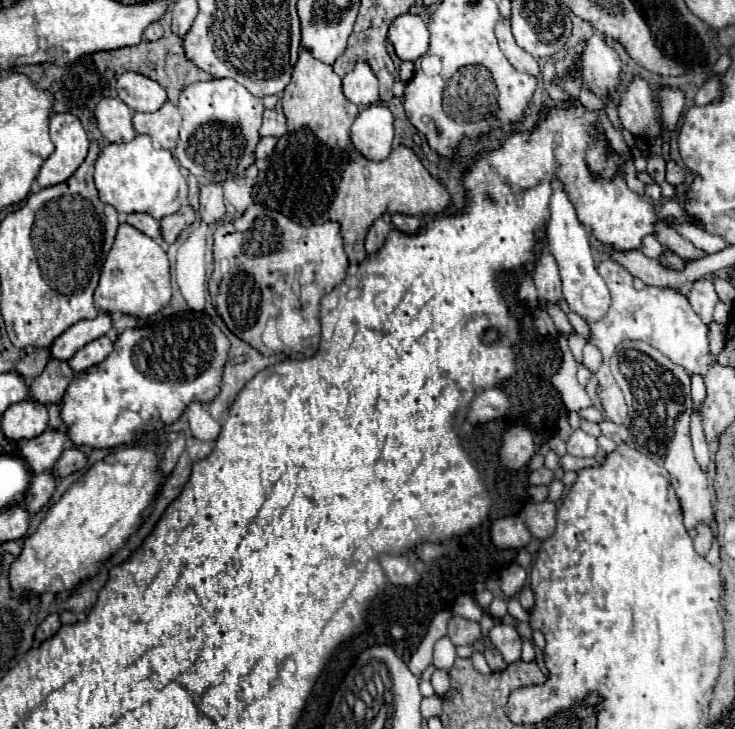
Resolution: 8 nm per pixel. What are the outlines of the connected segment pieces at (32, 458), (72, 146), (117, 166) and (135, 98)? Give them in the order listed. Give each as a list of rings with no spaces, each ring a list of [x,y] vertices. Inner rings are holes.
[[[47,428],[43,434],[23,440],[19,444],[19,454],[29,462],[35,474],[41,474],[41,470],[51,470],[55,466],[67,440],[67,430]]]
[[[69,112],[51,114],[49,128],[55,152],[45,160],[37,176],[41,188],[65,182],[85,160],[89,148],[89,138],[85,134],[85,128],[75,114]]]
[[[137,134],[131,142],[125,144],[109,144],[101,150],[95,164],[95,186],[99,190],[99,198],[111,204],[117,212],[145,212],[157,220],[177,212],[181,208],[177,192],[187,190],[187,182],[179,170],[177,160],[169,150],[153,148],[151,138],[145,134]]]
[[[125,72],[119,76],[117,94],[135,112],[159,110],[167,100],[165,90],[159,82],[137,72]]]

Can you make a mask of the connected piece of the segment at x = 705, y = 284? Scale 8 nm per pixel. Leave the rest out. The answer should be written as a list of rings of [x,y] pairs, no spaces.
[[[709,278],[695,280],[693,286],[691,286],[691,292],[689,292],[689,302],[691,302],[693,310],[697,312],[697,316],[699,316],[705,324],[709,324],[709,322],[713,320],[715,304],[719,302],[713,282],[711,282]]]

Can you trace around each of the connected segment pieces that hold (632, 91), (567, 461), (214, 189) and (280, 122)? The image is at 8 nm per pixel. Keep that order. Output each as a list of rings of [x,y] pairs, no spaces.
[[[635,74],[627,88],[619,92],[617,110],[621,124],[631,134],[647,134],[649,138],[659,138],[657,134],[661,134],[661,128],[657,122],[651,88],[639,74]]]
[[[565,454],[559,458],[559,464],[565,472],[569,470],[581,470],[581,468],[587,468],[587,466],[597,466],[599,462],[595,458],[575,458],[571,454]]]
[[[205,182],[201,184],[201,208],[199,216],[205,224],[213,224],[225,214],[223,204],[223,186],[219,182]]]
[[[273,108],[273,110],[265,110],[263,112],[263,126],[259,130],[261,136],[273,136],[273,138],[281,138],[287,132],[285,126],[285,114],[281,112],[281,108]]]

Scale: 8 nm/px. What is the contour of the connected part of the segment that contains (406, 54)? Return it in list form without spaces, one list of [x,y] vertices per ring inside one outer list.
[[[401,14],[389,26],[389,40],[401,60],[415,62],[429,50],[429,32],[419,16]]]

